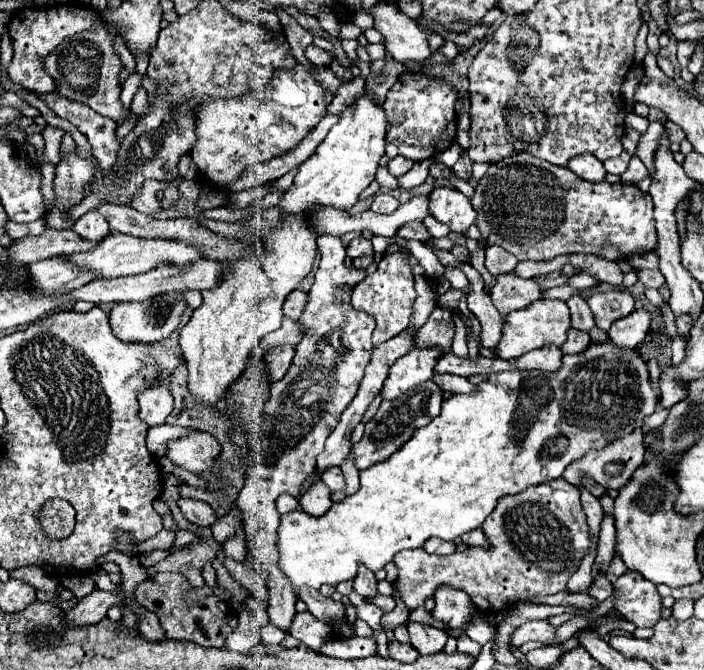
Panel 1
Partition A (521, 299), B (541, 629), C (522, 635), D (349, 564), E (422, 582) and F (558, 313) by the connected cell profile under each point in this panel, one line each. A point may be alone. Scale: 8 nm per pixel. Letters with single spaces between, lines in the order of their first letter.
A
B C
D
E
F

